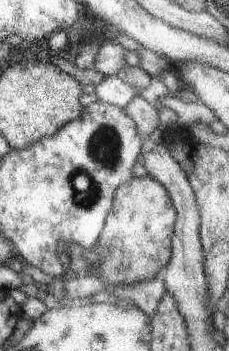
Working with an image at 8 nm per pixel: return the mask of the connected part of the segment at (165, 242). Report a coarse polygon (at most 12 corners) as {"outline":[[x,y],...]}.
{"outline":[[162,185],[114,191],[92,250],[60,243],[61,278],[110,284],[168,264],[175,210]]}

